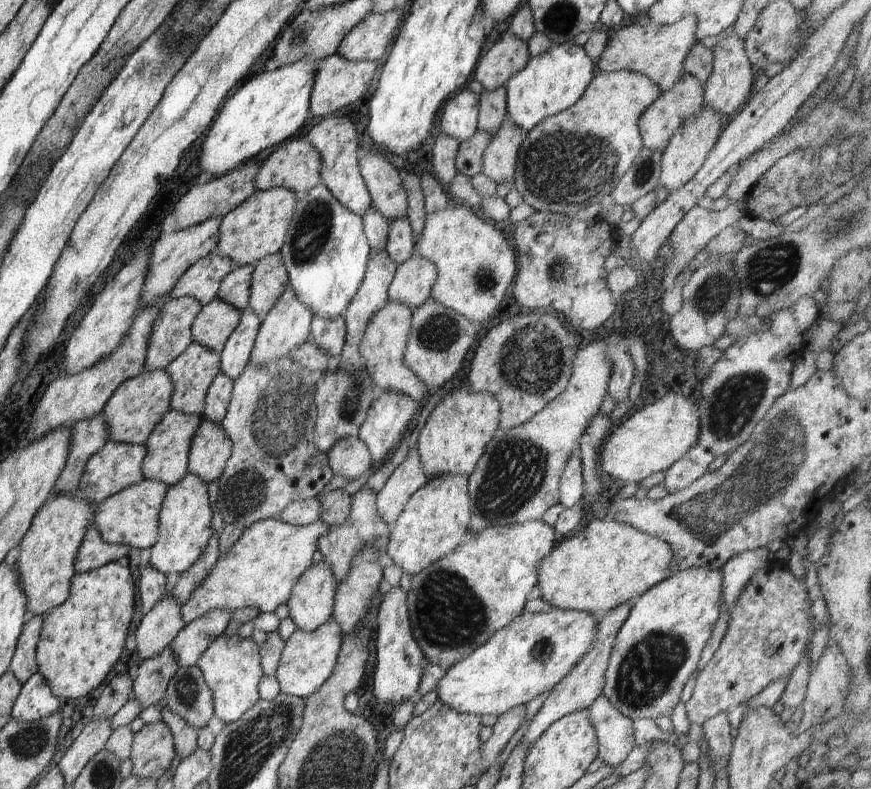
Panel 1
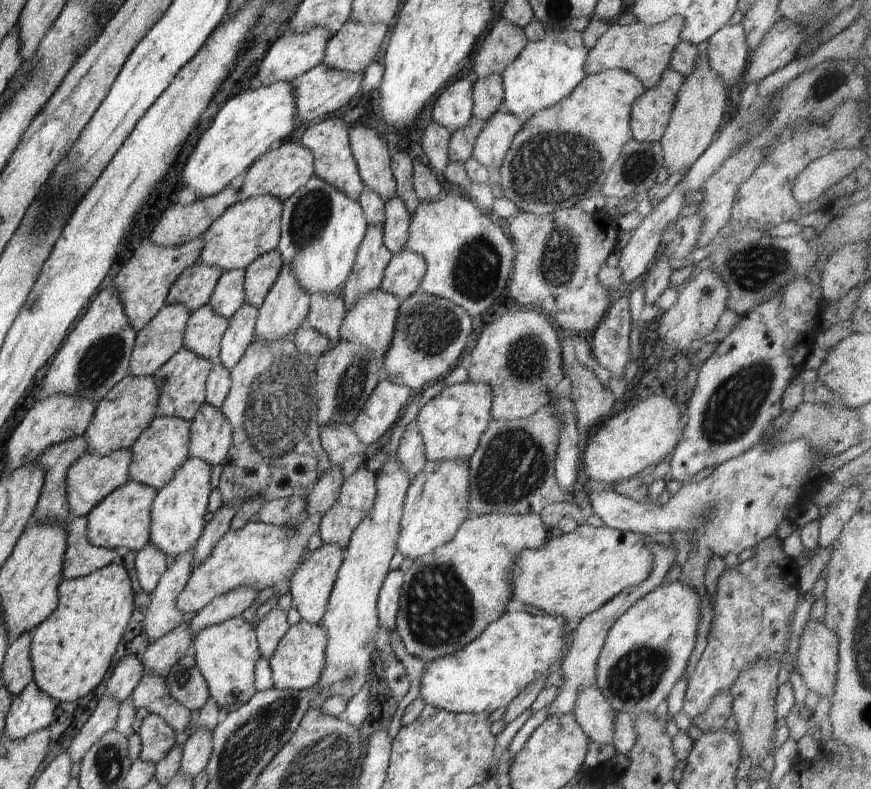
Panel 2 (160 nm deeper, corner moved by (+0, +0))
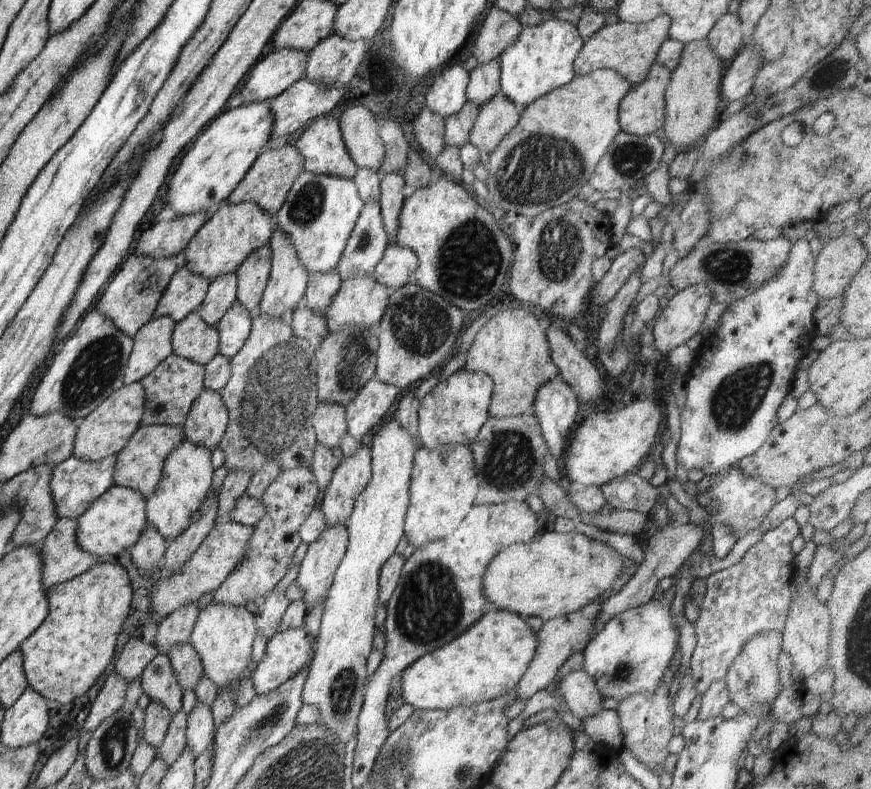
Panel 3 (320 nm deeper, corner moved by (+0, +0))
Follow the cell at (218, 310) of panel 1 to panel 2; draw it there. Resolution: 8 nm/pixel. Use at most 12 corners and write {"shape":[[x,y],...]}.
{"shape":[[204,305],[190,314],[183,347],[218,362],[229,320]]}

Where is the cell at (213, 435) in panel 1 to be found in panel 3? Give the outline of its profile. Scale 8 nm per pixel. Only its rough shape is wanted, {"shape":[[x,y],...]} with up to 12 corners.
{"shape":[[204,388],[182,427],[191,443],[213,450],[228,421],[221,394]]}

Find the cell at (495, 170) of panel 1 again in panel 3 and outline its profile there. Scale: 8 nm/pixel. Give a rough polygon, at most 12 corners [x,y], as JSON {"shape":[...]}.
{"shape":[[504,94],[479,107],[469,141],[489,154],[518,124]]}

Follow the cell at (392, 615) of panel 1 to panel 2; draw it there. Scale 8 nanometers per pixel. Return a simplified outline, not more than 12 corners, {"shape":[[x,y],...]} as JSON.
{"shape":[[401,569],[389,570],[377,596],[382,634],[396,630]]}

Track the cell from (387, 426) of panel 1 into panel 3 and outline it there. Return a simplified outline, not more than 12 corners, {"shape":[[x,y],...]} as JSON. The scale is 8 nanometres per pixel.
{"shape":[[370,379],[345,406],[347,432],[360,441],[401,392]]}

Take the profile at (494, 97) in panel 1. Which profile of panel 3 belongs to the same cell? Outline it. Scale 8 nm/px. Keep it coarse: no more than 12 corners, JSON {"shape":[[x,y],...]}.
{"shape":[[499,59],[469,72],[468,101],[482,106],[500,93]]}

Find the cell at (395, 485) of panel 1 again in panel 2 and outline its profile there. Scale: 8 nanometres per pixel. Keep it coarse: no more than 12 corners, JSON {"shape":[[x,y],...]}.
{"shape":[[414,420],[402,431],[397,459],[412,480],[427,461]]}

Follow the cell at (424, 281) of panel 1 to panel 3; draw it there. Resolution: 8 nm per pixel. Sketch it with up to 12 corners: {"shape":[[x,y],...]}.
{"shape":[[388,244],[372,276],[393,291],[414,283],[418,257]]}

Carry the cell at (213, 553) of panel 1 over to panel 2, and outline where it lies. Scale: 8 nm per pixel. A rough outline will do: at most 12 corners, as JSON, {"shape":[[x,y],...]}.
{"shape":[[223,504],[194,546],[192,568],[230,530],[235,508]]}

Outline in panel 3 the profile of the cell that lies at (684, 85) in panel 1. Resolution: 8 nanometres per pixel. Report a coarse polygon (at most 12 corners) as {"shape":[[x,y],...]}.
{"shape":[[654,62],[619,104],[621,131],[663,128],[671,70]]}

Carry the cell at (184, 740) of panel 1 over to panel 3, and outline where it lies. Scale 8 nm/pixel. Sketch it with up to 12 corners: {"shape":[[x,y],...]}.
{"shape":[[166,654],[141,674],[143,692],[172,715],[183,708],[184,690]]}

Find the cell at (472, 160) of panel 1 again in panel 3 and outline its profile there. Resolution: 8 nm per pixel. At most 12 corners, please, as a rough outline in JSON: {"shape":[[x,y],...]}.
{"shape":[[466,101],[445,118],[446,145],[460,148],[469,141],[478,116],[475,102]]}

